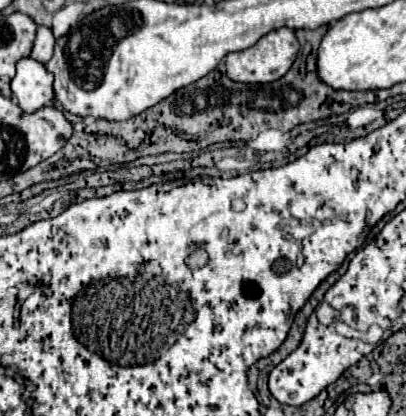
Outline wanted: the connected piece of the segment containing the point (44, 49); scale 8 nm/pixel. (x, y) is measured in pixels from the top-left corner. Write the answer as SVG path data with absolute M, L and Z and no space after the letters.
M40 26L38 32L36 32L36 40L34 40L34 48L32 48L32 54L30 54L30 56L32 56L34 60L46 64L46 62L52 58L54 44L56 44L56 38L52 36L52 30Z

